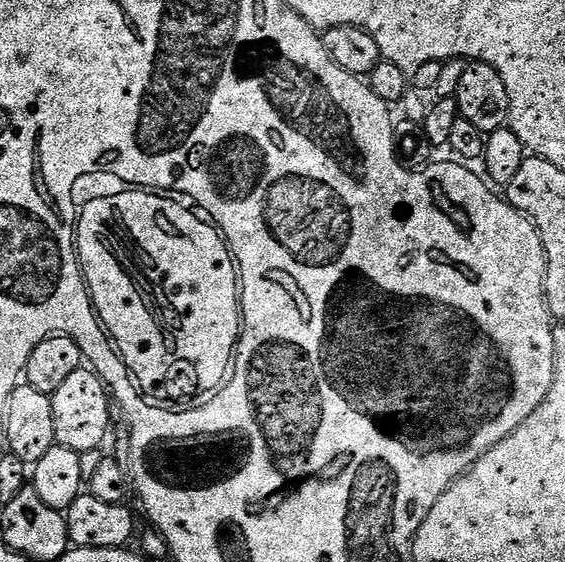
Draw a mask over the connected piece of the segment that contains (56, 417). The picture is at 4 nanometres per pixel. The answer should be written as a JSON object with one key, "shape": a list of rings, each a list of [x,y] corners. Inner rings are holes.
{"shape":[[[87,366],[73,370],[70,378],[50,398],[55,443],[58,447],[78,453],[104,447],[103,439],[107,436],[107,428],[112,427],[113,404],[109,399],[107,385],[94,370]]]}

